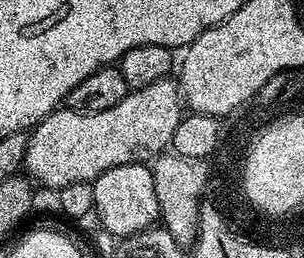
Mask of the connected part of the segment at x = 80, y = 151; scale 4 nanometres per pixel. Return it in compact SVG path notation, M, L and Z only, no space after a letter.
M170 78L156 80L156 84L148 84L148 88L131 90L120 104L104 112L81 114L65 108L56 109L29 131L25 173L37 185L39 182L42 186L51 186L51 191L56 192L67 184L93 182L113 166L153 163L170 146L172 132L176 132L176 124L180 124L183 113L178 83Z

